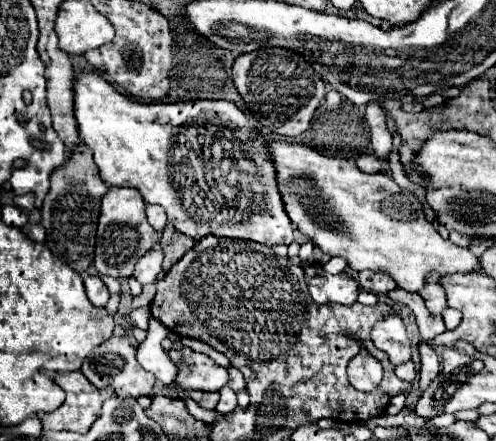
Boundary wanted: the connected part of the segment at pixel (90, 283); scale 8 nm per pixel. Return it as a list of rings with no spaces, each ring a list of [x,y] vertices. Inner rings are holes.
[[[87,276],[85,278],[85,292],[87,292],[87,298],[91,300],[91,304],[97,308],[105,306],[109,300],[109,292],[105,290],[101,276]]]

